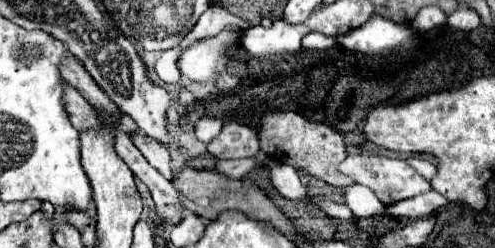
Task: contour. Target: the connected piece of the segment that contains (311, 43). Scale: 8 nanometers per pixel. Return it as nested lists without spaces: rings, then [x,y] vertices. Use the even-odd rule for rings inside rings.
[[[311,32],[303,38],[303,48],[307,50],[327,50],[335,44],[337,44],[337,38],[327,36],[327,34],[317,34],[317,32]]]

